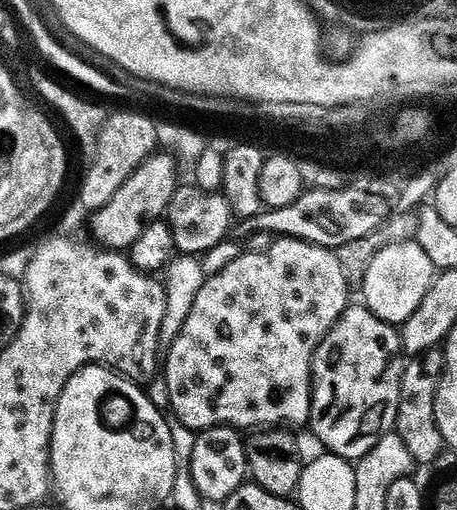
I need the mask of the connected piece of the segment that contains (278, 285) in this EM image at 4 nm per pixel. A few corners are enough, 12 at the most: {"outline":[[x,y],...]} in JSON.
{"outline":[[276,237],[204,281],[165,354],[190,432],[306,427],[347,311],[335,250]]}

